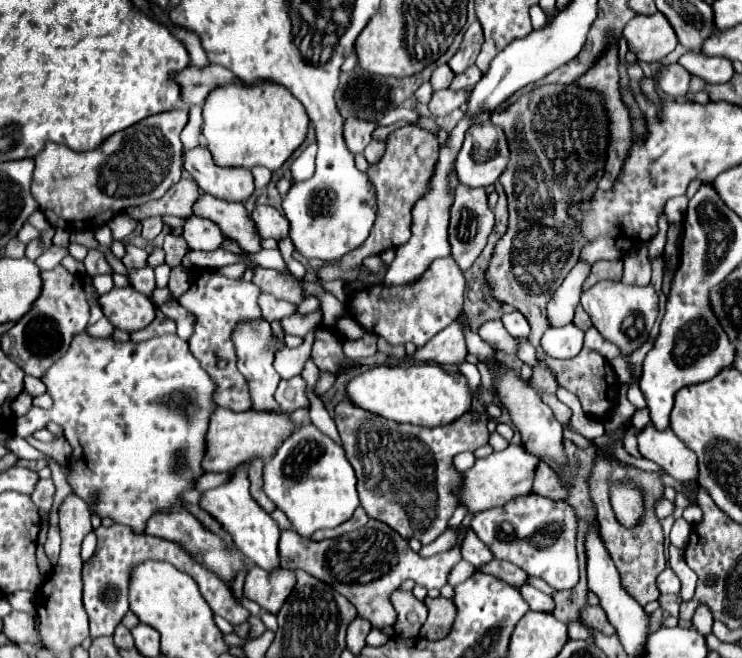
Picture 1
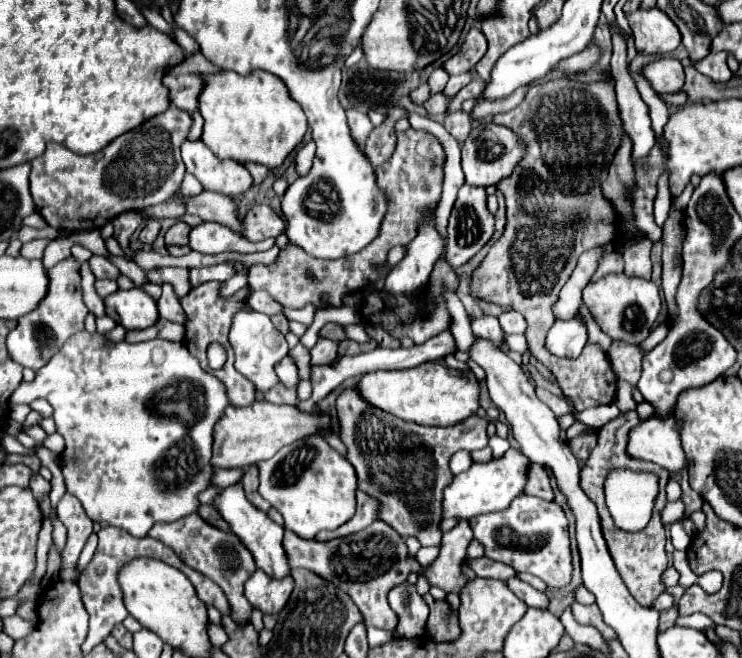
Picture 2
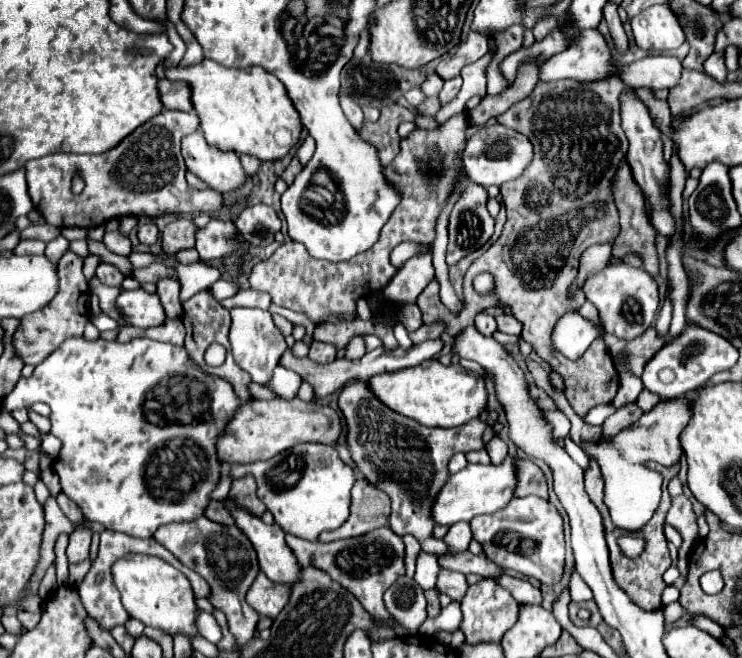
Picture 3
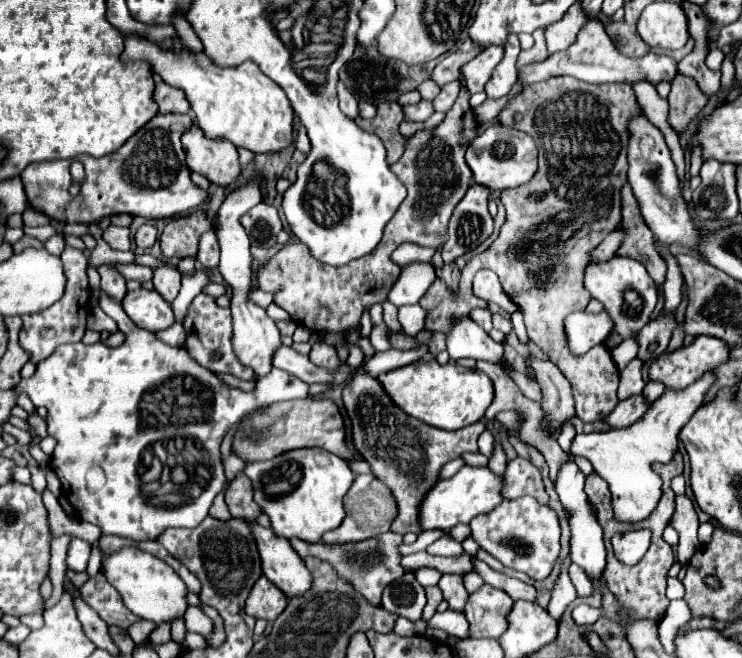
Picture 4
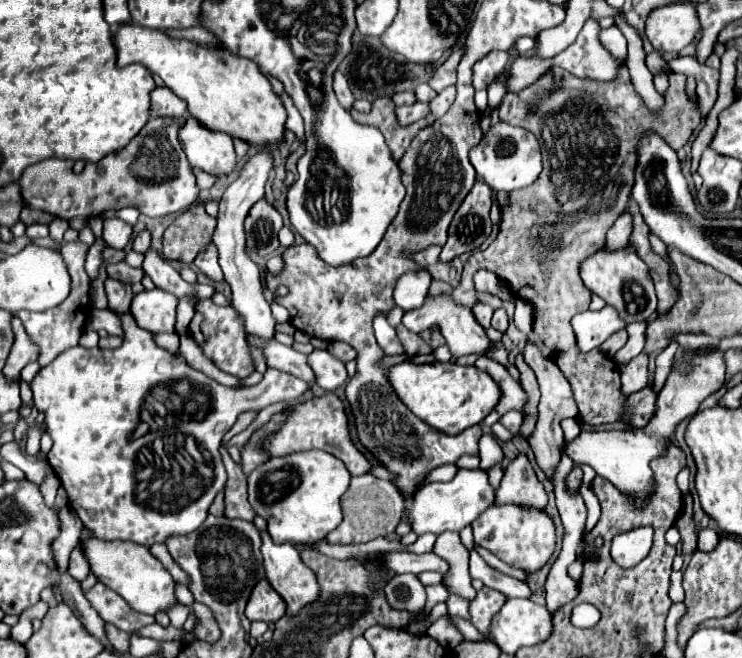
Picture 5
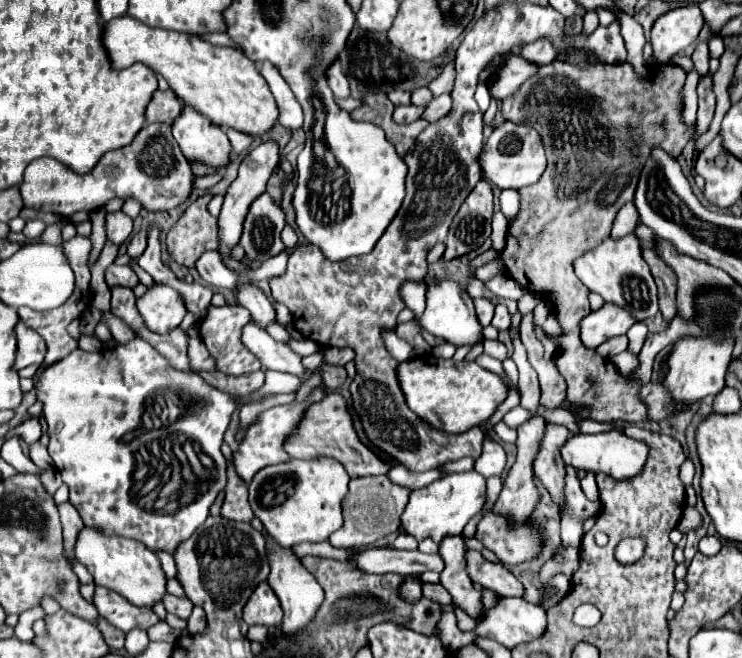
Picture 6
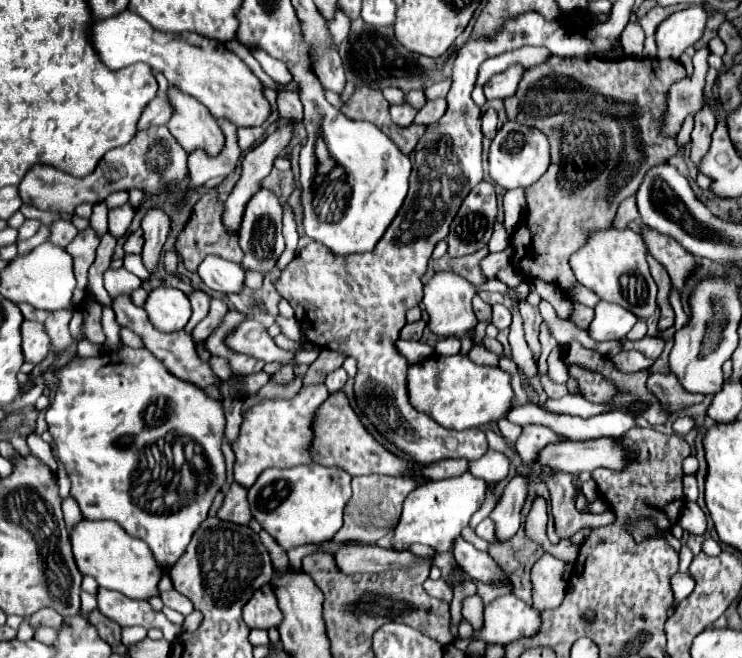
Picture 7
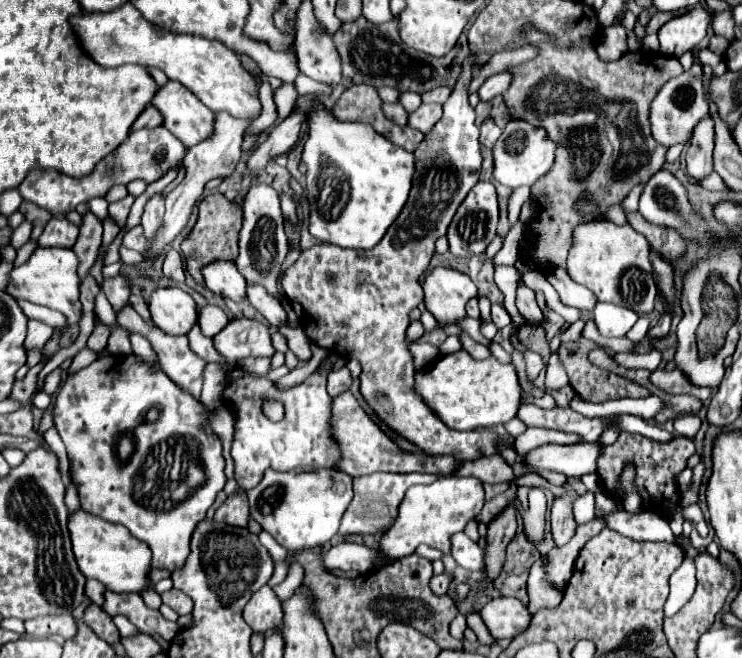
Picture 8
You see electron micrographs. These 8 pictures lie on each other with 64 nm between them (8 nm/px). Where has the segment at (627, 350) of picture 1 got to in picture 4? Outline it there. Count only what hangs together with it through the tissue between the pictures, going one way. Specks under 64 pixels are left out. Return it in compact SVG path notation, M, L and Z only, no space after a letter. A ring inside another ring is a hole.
M614 256L602 264L588 264L584 274L584 288L594 300L604 304L604 312L612 318L614 332L622 338L632 338L636 332L640 332L650 322L656 308L656 284L648 276L646 268L632 258Z

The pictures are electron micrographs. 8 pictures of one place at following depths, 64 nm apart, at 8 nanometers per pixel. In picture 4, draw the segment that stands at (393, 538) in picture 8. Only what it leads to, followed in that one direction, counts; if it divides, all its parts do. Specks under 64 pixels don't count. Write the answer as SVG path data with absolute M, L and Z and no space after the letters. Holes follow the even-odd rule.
M464 466L456 476L448 480L440 480L440 484L436 484L432 492L428 492L428 496L424 498L424 504L420 506L420 526L424 530L440 528L448 532L458 522L468 524L474 516L492 512L504 500L502 490L504 490L504 476L494 474L488 466L484 468Z

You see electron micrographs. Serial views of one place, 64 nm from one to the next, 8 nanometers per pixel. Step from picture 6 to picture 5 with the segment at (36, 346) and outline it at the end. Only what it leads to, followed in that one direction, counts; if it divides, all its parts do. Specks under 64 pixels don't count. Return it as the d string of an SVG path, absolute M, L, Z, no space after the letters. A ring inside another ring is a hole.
M16 316L12 318L12 330L14 330L14 344L4 364L4 376L6 380L20 380L20 370L28 362L36 360L36 346L28 344L28 334L24 332L22 320Z

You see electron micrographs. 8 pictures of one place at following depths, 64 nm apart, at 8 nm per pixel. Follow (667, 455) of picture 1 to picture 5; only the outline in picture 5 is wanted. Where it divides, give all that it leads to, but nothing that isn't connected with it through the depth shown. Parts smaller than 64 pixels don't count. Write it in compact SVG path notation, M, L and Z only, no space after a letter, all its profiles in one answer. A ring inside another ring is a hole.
M718 350L716 356L706 356L704 360L700 360L696 372L692 372L688 380L680 380L680 376L668 376L664 388L658 394L654 416L646 426L634 430L580 432L570 444L566 444L564 452L574 460L574 464L590 464L598 476L612 480L612 484L620 492L632 497L637 507L641 507L654 485L650 462L654 458L666 456L676 426L692 418L698 412L700 402L706 396L714 394L722 384L724 384L724 360L722 360L722 352Z

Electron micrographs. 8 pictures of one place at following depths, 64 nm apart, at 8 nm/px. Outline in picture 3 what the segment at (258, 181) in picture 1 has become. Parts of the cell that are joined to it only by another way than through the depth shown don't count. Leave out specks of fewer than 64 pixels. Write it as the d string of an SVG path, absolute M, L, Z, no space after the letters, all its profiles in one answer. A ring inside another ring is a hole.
M240 156L240 160L242 160L242 166L244 166L248 176L256 176L260 172L260 168L262 168L262 162L258 158L254 158L254 156Z

